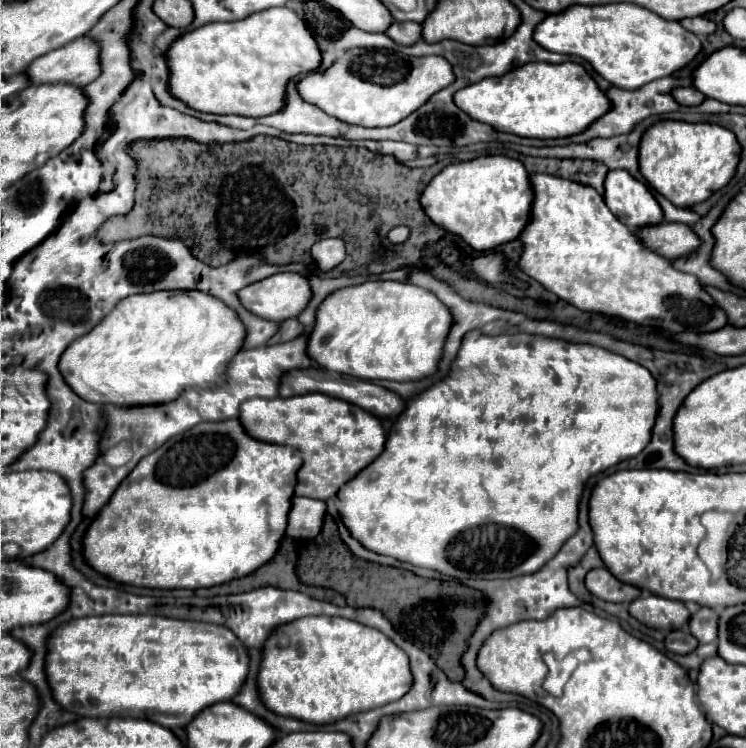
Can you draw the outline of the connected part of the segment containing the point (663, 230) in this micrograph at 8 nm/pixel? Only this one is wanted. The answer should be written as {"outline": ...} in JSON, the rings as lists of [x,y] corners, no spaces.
{"outline":[[[661,222],[659,226],[651,226],[639,232],[639,238],[643,244],[653,250],[655,254],[661,254],[667,260],[687,258],[699,248],[701,240],[687,224],[669,224]]]}

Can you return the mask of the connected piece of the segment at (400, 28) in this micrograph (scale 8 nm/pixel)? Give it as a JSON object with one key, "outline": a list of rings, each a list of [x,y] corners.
{"outline":[[[393,22],[387,36],[401,46],[413,46],[421,40],[421,24],[417,22]]]}

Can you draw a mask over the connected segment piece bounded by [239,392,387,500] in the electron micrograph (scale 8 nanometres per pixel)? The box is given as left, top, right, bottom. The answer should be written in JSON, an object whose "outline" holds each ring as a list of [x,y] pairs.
{"outline":[[[311,392],[303,396],[293,396],[293,398],[275,398],[275,400],[253,398],[241,406],[239,420],[253,438],[271,442],[271,444],[287,444],[301,452],[303,466],[297,474],[299,482],[295,486],[295,496],[307,496],[307,498],[317,498],[317,500],[335,498],[339,488],[345,482],[355,478],[365,466],[369,466],[375,458],[383,454],[385,442],[387,442],[387,434],[379,418],[373,418],[373,414],[369,414],[367,410],[361,410],[359,406],[353,406],[345,400],[339,400],[321,392]]]}

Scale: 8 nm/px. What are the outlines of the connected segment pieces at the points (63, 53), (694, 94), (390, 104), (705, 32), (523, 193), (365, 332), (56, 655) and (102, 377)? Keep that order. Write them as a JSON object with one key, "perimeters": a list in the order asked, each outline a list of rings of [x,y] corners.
{"perimeters":[[[[81,36],[61,50],[53,50],[27,70],[31,84],[45,82],[69,82],[75,86],[87,86],[101,74],[101,58],[97,58],[97,42],[89,36]]],[[[675,88],[673,96],[683,106],[699,106],[705,100],[705,94],[701,94],[697,88]]],[[[353,48],[341,54],[331,68],[307,74],[297,84],[297,90],[305,102],[319,106],[337,120],[365,128],[383,128],[405,120],[451,82],[453,68],[441,56],[413,58],[393,50]]],[[[685,18],[685,20],[681,20],[681,24],[687,30],[695,32],[697,36],[709,36],[709,34],[715,32],[715,24],[711,20],[707,20],[707,18]]],[[[483,156],[471,162],[445,166],[425,188],[421,206],[437,226],[461,236],[475,250],[483,252],[521,236],[531,220],[533,188],[529,172],[519,160]]],[[[391,280],[365,282],[325,298],[307,352],[331,372],[361,380],[411,382],[437,370],[451,324],[451,310],[425,288]]],[[[89,616],[81,620],[73,620],[69,624],[63,624],[51,638],[49,638],[49,658],[47,658],[47,678],[53,690],[53,698],[61,704],[63,710],[73,712],[77,716],[85,718],[147,718],[151,722],[157,722],[169,730],[185,728],[201,710],[233,700],[241,686],[247,680],[249,674],[249,654],[245,644],[225,626],[207,624],[207,622],[193,622],[193,620],[169,620],[163,616]]],[[[151,292],[121,300],[89,334],[77,338],[61,356],[59,370],[65,382],[93,404],[165,404],[177,400],[189,388],[217,388],[225,384],[227,366],[245,346],[245,326],[235,310],[205,292]]]]}

